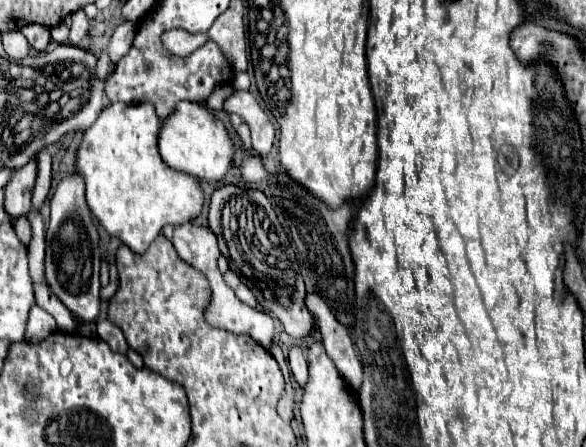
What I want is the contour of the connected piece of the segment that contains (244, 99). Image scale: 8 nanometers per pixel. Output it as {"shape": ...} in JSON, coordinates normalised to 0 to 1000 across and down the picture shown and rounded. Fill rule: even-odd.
{"shape":[[[399,204],[382,226],[382,253],[396,257],[403,253],[430,298],[430,333],[440,351],[451,351],[461,342],[468,320],[468,280],[444,239],[444,230],[430,217],[423,204]]]}

